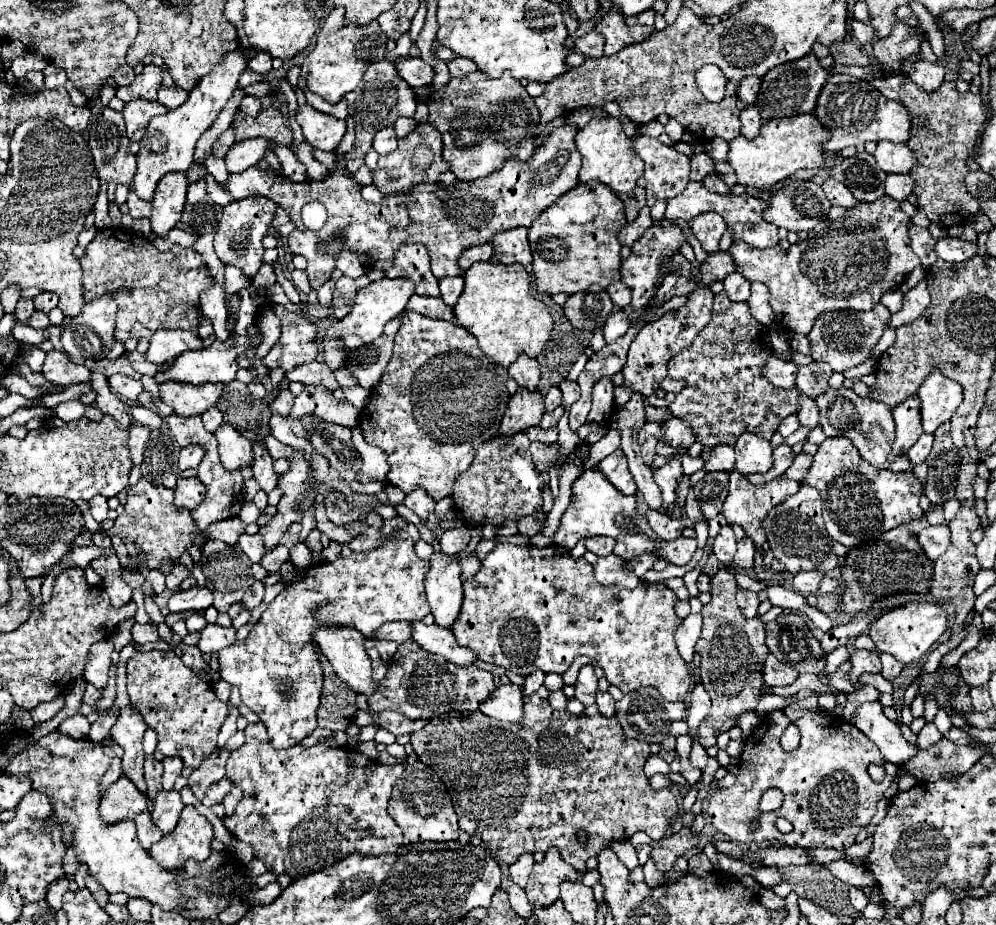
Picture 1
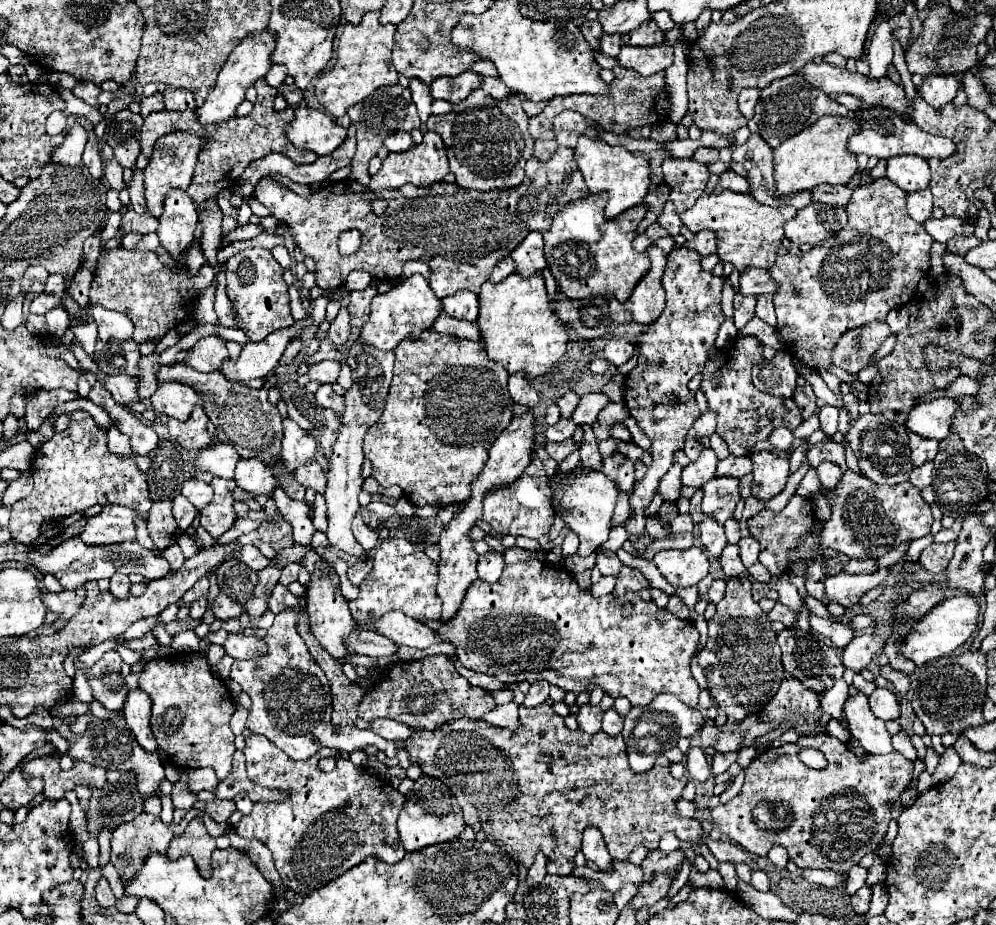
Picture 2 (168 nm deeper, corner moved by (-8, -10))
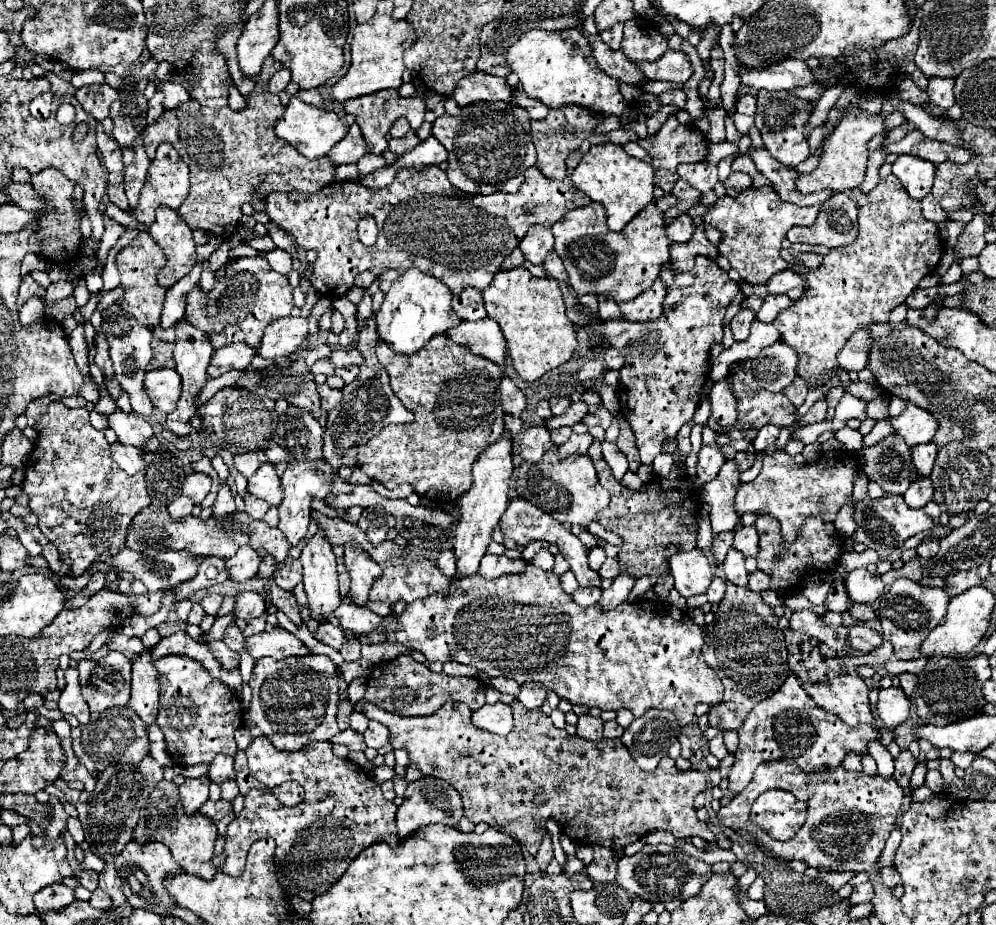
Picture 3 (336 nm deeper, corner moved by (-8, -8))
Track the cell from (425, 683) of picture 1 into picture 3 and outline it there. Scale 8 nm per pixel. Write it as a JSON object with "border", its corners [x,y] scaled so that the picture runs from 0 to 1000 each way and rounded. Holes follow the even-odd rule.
{"border":[[[402,708],[394,715],[380,717],[371,723],[371,730],[367,732],[367,751],[357,762],[357,769],[361,769],[365,760],[376,760],[386,769],[400,771],[400,773],[432,773],[448,758],[464,758],[472,764],[472,769],[478,769],[488,760],[486,745],[488,743],[482,734],[436,728],[426,717],[420,717],[410,708]]]}

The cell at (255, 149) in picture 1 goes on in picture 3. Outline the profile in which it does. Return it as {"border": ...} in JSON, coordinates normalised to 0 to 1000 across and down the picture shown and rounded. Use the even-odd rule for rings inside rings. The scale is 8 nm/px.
{"border":[[[355,133],[349,139],[349,146],[329,168],[333,170],[333,174],[337,174],[337,178],[343,178],[343,176],[357,176],[367,165],[371,165],[371,159],[367,157],[367,152],[363,148],[361,137]]]}

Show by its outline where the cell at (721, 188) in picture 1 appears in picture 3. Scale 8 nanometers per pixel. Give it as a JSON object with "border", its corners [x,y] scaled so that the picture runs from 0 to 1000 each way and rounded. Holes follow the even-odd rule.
{"border":[[[733,187],[733,191],[727,196],[727,202],[733,213],[741,213],[745,206],[755,202],[755,194],[749,187]]]}

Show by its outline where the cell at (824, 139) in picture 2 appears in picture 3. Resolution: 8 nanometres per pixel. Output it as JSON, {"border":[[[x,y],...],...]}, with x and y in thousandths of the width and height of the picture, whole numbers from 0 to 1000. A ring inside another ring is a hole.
{"border":[[[859,118],[855,122],[849,122],[845,131],[839,135],[839,142],[829,150],[827,155],[827,168],[823,172],[823,178],[819,185],[811,189],[801,189],[799,202],[803,209],[817,209],[825,204],[833,206],[855,206],[865,200],[867,189],[869,189],[869,176],[871,176],[871,152],[878,146],[888,146],[892,144],[888,129],[884,124],[869,122],[865,118]]]}

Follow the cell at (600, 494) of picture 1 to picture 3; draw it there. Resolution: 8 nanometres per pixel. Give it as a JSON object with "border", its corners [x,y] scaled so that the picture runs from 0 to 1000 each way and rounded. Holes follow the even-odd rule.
{"border":[[[558,485],[548,488],[540,501],[524,498],[518,505],[512,520],[512,539],[516,537],[526,537],[540,550],[552,555],[558,563],[570,563],[582,570],[590,570],[596,557],[602,555],[606,546],[610,546],[610,531],[600,522],[592,494],[590,492],[560,494]]]}

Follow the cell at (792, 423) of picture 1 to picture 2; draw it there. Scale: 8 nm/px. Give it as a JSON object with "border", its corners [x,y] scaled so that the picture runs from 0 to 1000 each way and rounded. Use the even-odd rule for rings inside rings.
{"border":[[[783,462],[783,464],[775,466],[775,470],[773,470],[773,479],[781,485],[793,485],[795,477],[797,477],[797,468],[789,462]]]}

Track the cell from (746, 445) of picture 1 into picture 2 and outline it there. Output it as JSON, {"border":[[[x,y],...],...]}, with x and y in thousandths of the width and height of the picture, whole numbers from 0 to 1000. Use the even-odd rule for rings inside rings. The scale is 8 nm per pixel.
{"border":[[[771,488],[753,490],[755,498],[755,535],[761,539],[775,539],[779,537],[791,518],[791,496],[781,494]]]}

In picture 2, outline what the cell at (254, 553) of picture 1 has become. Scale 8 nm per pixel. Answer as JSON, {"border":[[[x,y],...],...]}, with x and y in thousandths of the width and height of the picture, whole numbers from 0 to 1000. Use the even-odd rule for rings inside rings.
{"border":[[[243,591],[243,596],[241,596],[241,606],[243,609],[247,609],[251,615],[255,615],[255,617],[261,617],[261,615],[265,615],[269,609],[271,609],[271,604],[267,604],[263,598],[261,598],[261,594],[257,594],[257,591]]]}

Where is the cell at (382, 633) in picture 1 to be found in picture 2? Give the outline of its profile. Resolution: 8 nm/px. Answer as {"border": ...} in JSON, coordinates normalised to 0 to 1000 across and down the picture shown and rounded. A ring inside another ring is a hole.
{"border":[[[359,682],[359,686],[353,686],[353,691],[349,691],[349,699],[361,708],[376,712],[394,710],[400,704],[400,697],[394,691],[380,686],[378,682]]]}

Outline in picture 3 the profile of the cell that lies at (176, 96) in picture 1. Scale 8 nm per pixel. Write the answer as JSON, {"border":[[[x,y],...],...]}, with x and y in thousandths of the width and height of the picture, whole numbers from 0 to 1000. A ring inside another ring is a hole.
{"border":[[[163,90],[163,101],[165,101],[165,118],[175,118],[179,111],[189,109],[191,105],[191,101],[179,90]]]}

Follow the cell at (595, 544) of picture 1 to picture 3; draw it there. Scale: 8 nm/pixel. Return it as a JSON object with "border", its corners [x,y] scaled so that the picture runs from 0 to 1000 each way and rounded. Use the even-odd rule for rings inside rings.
{"border":[[[608,604],[600,619],[602,619],[604,626],[618,626],[620,619],[622,619],[622,617],[620,617],[620,606],[618,606],[618,604]]]}

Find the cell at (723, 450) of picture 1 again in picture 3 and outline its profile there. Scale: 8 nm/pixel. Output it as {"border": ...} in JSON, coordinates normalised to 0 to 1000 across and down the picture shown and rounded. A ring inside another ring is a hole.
{"border":[[[743,488],[743,490],[739,490],[737,498],[739,498],[739,503],[741,503],[741,509],[745,511],[745,509],[751,509],[751,507],[755,505],[757,492],[755,492],[755,490],[749,490],[749,488]]]}

